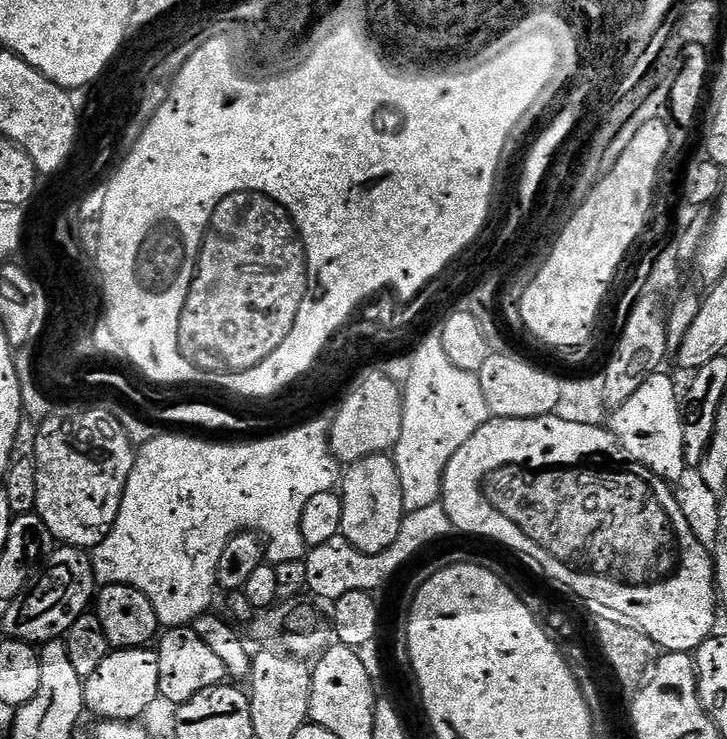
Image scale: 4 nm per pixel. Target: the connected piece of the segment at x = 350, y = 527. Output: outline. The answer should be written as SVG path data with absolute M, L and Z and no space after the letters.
M388 454L368 456L364 460L358 460L343 473L342 476L342 510L341 533L353 544L358 551L368 555L376 555L385 552L400 533L400 527L405 518L402 500L402 487L399 486L399 472L395 468L393 457Z

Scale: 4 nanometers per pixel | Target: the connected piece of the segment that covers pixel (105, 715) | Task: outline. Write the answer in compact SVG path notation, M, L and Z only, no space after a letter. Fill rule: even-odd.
M151 647L118 648L108 656L84 682L84 707L100 720L139 721L146 706L160 695L158 690L158 658Z

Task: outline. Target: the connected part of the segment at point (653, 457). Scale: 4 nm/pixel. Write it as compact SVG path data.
M661 370L650 378L646 378L646 382L642 386L638 386L634 398L629 398L620 408L611 409L610 430L623 444L624 453L631 460L636 460L642 466L646 466L663 480L677 482L676 480L682 479L684 472L686 473L684 443L682 442L682 400L679 395L676 397L676 384L666 373L667 371Z

